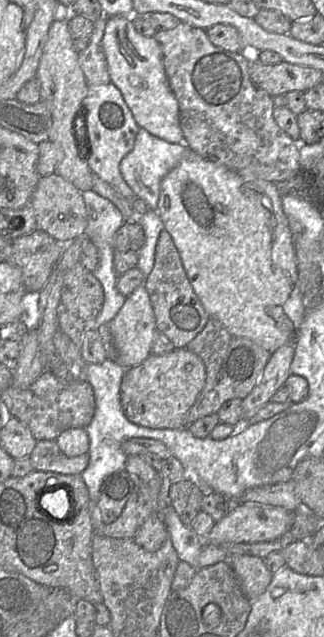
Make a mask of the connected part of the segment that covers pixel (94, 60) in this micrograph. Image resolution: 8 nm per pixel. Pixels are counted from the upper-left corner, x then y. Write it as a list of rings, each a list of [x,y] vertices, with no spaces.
[[[109,17],[94,21],[94,29],[86,49],[78,53],[78,63],[84,73],[88,87],[111,83],[107,62],[102,48],[102,38]]]

